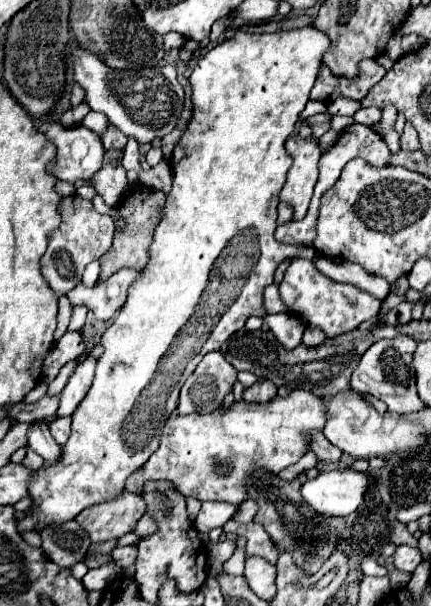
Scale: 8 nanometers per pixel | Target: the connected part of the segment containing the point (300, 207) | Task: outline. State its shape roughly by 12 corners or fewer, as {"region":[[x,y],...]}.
{"region":[[289,138],[281,200],[307,214],[323,154],[317,138]]}

